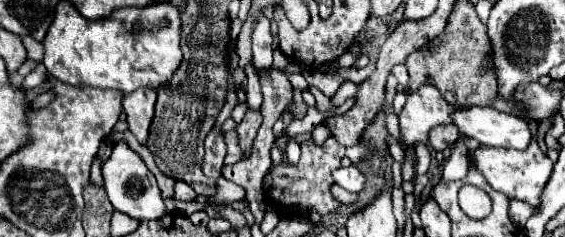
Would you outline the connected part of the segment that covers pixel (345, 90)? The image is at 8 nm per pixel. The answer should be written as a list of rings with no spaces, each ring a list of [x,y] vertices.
[[[347,81],[344,82],[340,87],[339,90],[336,92],[335,96],[331,98],[331,103],[333,108],[337,108],[341,106],[347,98],[355,97],[357,94],[358,85]]]

